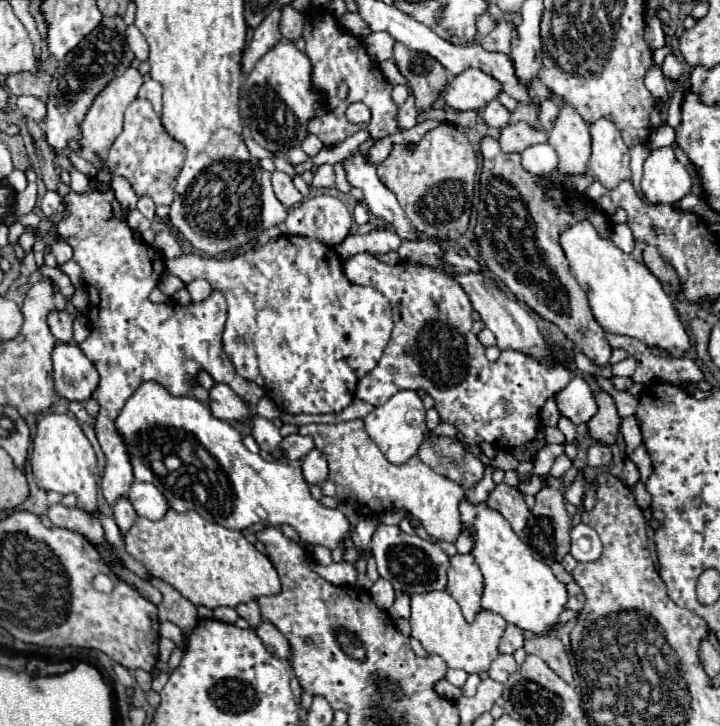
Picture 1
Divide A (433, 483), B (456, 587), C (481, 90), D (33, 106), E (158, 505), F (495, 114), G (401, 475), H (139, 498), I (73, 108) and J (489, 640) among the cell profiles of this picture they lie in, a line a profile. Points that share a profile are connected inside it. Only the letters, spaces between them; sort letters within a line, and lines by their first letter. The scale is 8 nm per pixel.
A G
B
C
D
E H
F
I
J

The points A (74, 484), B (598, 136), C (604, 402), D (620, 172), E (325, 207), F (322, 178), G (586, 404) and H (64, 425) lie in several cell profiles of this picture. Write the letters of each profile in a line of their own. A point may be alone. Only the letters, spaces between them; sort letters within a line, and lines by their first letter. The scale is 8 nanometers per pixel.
A H
B D
C
E
F
G

